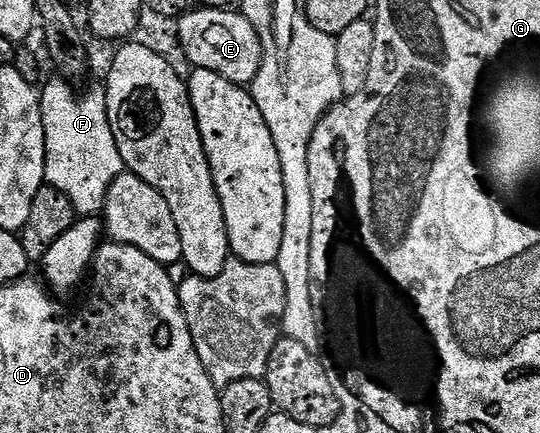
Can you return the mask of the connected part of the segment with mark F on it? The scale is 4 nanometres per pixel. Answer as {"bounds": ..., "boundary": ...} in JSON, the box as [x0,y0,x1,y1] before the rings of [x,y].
{"bounds":[39,79,125,218],"boundary":[[[53,79],[39,93],[45,130],[46,184],[66,194],[79,217],[92,218],[101,213],[112,182],[125,171],[108,122],[106,95],[98,92],[76,96],[69,81]]]}

